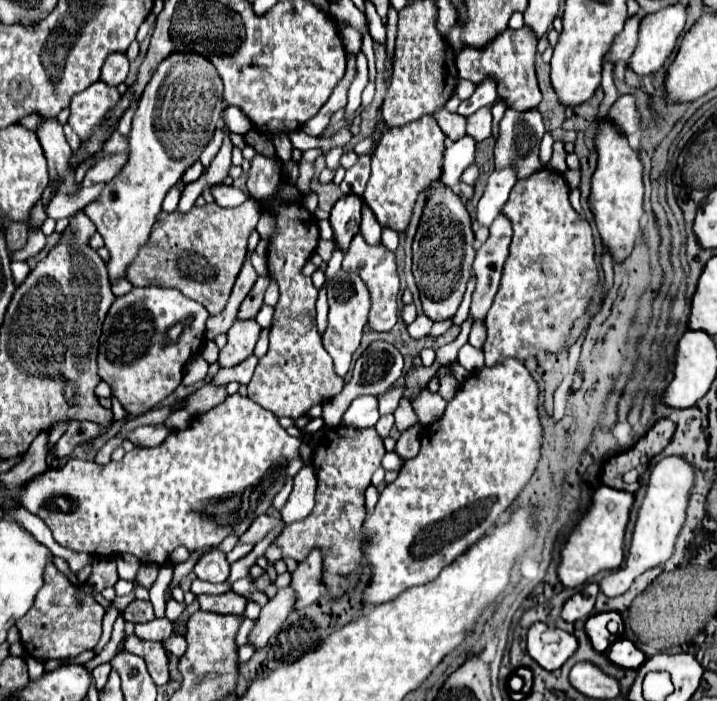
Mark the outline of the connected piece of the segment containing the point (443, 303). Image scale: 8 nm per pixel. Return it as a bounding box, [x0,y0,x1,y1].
[413,179,475,321]

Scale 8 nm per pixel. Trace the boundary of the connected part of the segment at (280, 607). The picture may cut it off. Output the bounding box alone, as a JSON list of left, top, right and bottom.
[249,587,295,649]

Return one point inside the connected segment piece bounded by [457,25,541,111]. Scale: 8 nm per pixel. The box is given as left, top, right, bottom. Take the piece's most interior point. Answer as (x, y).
(511, 59)

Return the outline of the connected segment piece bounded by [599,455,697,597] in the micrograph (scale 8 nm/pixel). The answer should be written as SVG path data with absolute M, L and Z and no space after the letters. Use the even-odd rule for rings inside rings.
M685 455L665 457L653 467L649 485L647 485L647 495L641 503L639 517L635 523L635 531L633 531L633 539L631 539L625 565L621 565L617 571L609 573L607 577L599 581L599 587L607 597L623 595L643 571L651 567L661 567L675 553L677 537L687 519L687 507L689 507L689 499L695 487L695 477L697 477L697 467L691 461L687 461Z

